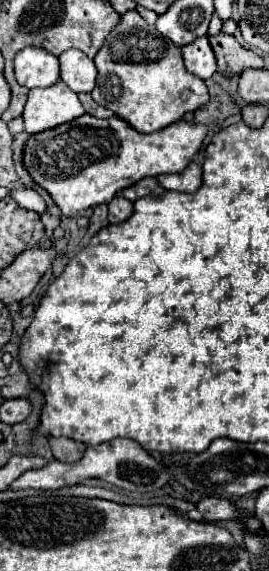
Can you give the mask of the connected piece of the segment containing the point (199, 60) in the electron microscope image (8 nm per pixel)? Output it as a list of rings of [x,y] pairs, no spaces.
[[[208,36],[196,38],[188,46],[182,46],[182,56],[184,56],[186,68],[192,74],[198,74],[202,80],[210,78],[216,72],[216,58],[214,58],[214,52],[210,50]]]

